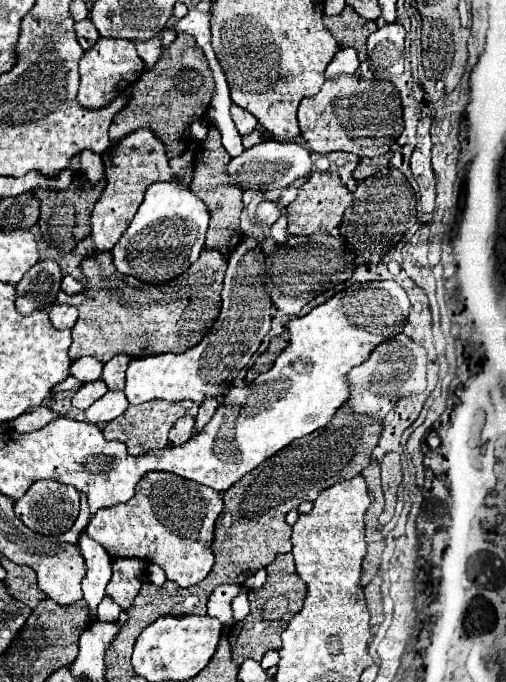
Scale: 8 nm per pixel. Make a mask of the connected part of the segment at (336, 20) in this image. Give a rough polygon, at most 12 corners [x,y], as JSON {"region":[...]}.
{"region":[[349,5],[325,17],[325,27],[341,47],[367,57],[367,37],[377,29]]}

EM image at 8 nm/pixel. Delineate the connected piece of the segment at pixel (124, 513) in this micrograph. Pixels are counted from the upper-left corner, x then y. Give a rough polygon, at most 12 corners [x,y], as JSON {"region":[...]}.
{"region":[[149,471],[85,533],[181,587],[215,565],[217,491]]}

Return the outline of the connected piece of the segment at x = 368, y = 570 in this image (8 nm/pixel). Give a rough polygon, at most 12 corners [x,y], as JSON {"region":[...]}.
{"region":[[385,541],[369,543],[363,561],[361,585],[379,571]]}

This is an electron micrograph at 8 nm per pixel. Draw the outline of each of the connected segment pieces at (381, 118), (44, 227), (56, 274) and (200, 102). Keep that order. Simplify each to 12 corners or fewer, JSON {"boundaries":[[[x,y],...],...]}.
{"boundaries":[[[325,81],[301,101],[305,145],[371,159],[403,133],[391,81]],[[77,171],[69,189],[35,189],[39,231],[51,247],[75,249],[91,233],[103,193]],[[57,261],[17,283],[17,311],[49,309],[61,287]],[[189,33],[163,47],[109,127],[147,125],[169,157],[191,143],[215,79]]]}

